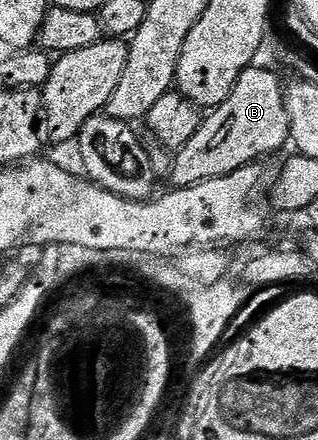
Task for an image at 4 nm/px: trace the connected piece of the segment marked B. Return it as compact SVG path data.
M246 68L237 78L229 98L206 113L197 134L174 153L170 183L176 188L188 188L203 180L232 176L246 164L262 161L271 156L291 139L291 123L287 113L287 100L283 97L284 81L267 68Z

